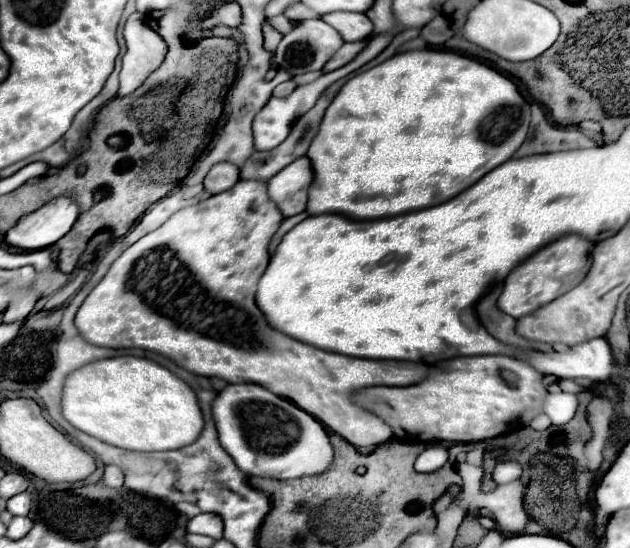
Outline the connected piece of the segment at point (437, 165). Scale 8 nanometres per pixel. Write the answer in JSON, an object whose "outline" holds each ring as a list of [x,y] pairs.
{"outline":[[[431,49],[405,51],[399,55],[393,55],[391,59],[383,61],[381,65],[351,77],[341,87],[341,91],[337,93],[333,103],[327,107],[325,117],[321,121],[321,129],[315,135],[315,139],[309,147],[309,153],[307,153],[311,159],[311,165],[313,165],[313,173],[315,173],[315,179],[309,187],[307,215],[313,217],[313,215],[323,215],[323,213],[341,213],[351,219],[381,219],[381,217],[395,217],[401,213],[441,205],[441,203],[457,197],[461,191],[465,191],[467,187],[477,183],[483,175],[487,175],[501,163],[509,161],[513,157],[513,153],[525,141],[525,135],[529,129],[529,117],[531,117],[529,105],[519,95],[515,83],[511,79],[507,79],[505,75],[501,75],[499,71],[495,71],[475,59],[469,59],[469,57],[453,53],[453,51],[431,51]]]}

